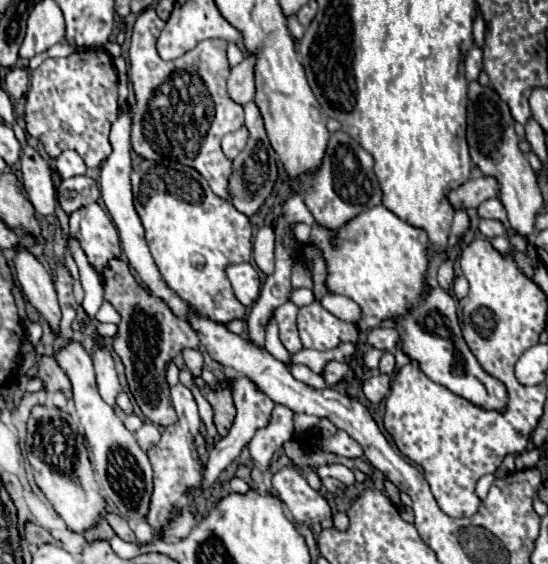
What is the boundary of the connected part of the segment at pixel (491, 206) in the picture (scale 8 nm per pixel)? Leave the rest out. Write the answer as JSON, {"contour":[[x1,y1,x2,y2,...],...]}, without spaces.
{"contour":[[493,198,493,200,487,200,479,206,479,216,481,218,493,218,493,220,499,220,503,224,507,224,507,216,505,216,505,208,501,204,499,198]]}

